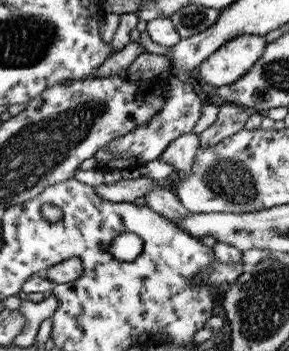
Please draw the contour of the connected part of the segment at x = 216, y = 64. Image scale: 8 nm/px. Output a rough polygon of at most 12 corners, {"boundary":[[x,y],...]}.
{"boundary":[[263,36],[228,40],[197,67],[203,82],[236,82],[261,57]]}

